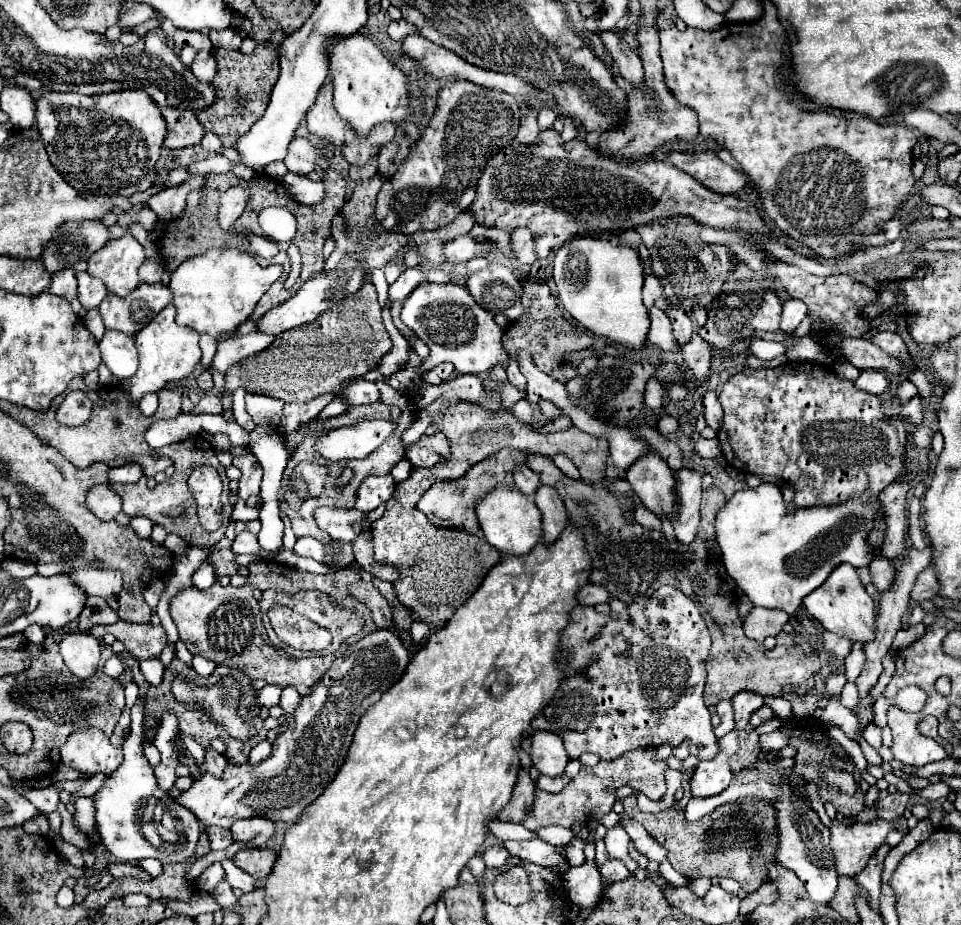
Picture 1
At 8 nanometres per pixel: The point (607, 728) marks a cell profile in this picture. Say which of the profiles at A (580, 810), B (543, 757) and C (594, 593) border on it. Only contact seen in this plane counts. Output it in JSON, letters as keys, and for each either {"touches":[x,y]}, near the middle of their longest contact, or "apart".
{"A":{"touches":[628,751]},"B":{"touches":[562,742]},"C":{"touches":[586,605]}}

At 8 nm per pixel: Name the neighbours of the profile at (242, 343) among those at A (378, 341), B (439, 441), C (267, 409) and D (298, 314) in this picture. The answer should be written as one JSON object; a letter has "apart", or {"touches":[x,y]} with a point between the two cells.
{"A":{"touches":[249,355]},"B":"apart","C":"apart","D":{"touches":[264,333]}}

